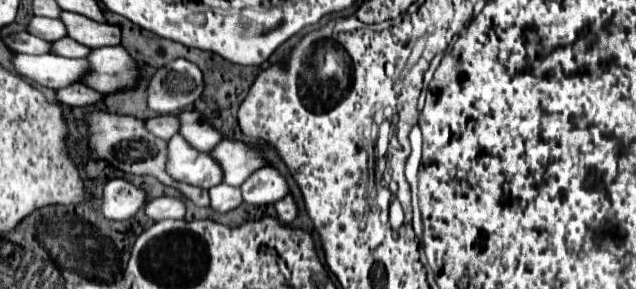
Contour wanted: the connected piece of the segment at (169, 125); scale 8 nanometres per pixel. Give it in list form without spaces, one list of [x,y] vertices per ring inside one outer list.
[[[157,115],[147,119],[147,129],[153,131],[153,135],[169,141],[171,135],[179,133],[179,115]]]

